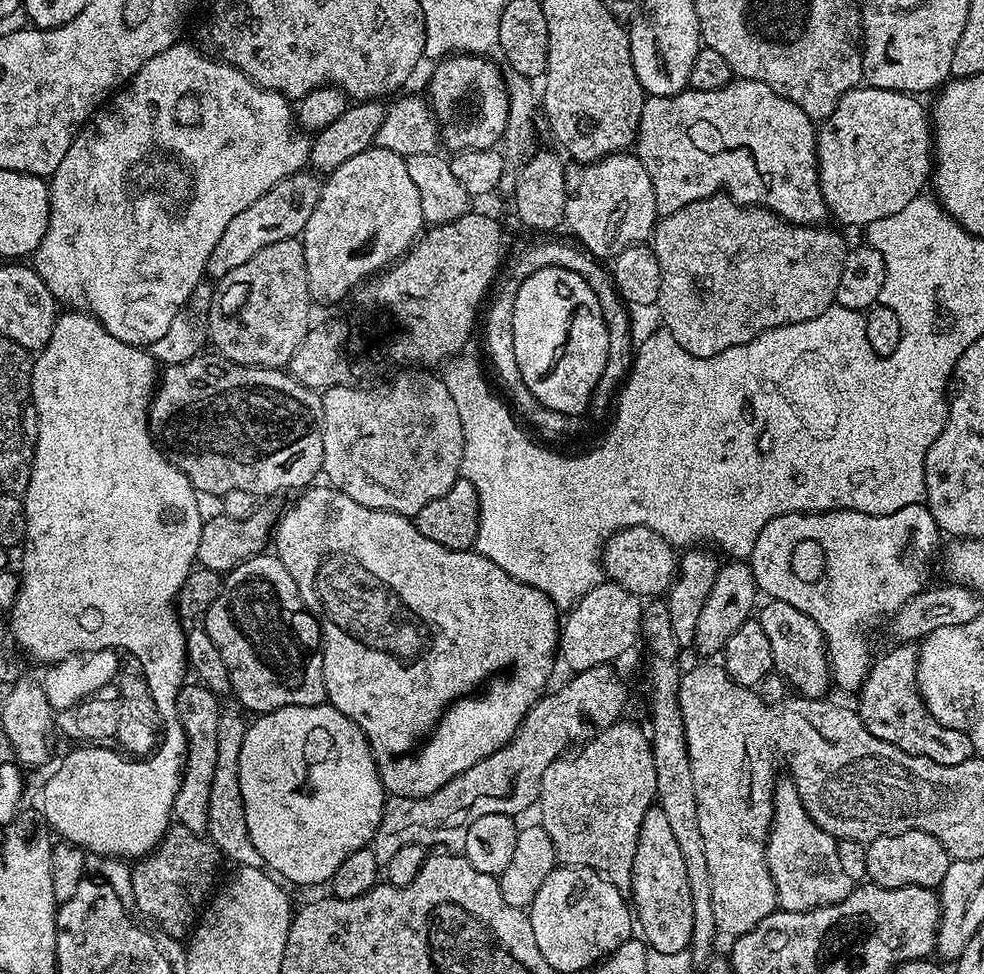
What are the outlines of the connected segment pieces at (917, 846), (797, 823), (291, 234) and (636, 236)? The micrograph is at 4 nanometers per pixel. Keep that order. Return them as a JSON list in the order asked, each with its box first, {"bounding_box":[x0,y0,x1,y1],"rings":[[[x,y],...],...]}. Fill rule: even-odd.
[{"bounding_box":[867,830,950,890],"rings":[[[906,830],[889,836],[879,836],[867,845],[867,879],[883,888],[901,888],[902,886],[922,886],[933,890],[939,889],[942,878],[950,863],[948,851],[930,834],[922,830]]]},{"bounding_box":[766,779,854,912],"rings":[[[791,779],[777,783],[772,805],[772,831],[768,834],[766,858],[776,887],[776,903],[786,912],[809,912],[842,902],[852,893],[854,882],[846,878],[838,863],[836,837],[826,834],[802,806],[802,798]]]},{"bounding_box":[207,170,322,281],"rings":[[[308,170],[295,172],[278,182],[258,202],[246,206],[242,214],[237,214],[226,226],[226,234],[218,238],[218,246],[210,253],[208,259],[207,275],[213,281],[218,281],[230,270],[243,266],[249,258],[254,258],[262,246],[274,246],[274,242],[297,239],[303,233],[306,222],[310,222],[310,214],[314,214],[314,206],[318,206],[318,198],[322,180],[319,175]]]},{"bounding_box":[564,152,657,258],"rings":[[[615,152],[592,164],[572,162],[565,167],[566,210],[564,219],[575,239],[597,258],[614,258],[631,244],[645,243],[657,223],[654,182],[646,174],[646,166],[634,154]],[[616,216],[616,228],[612,219]]]}]

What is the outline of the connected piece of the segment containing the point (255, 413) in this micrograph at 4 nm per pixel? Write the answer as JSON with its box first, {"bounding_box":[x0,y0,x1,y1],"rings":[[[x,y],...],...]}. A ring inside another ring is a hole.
{"bounding_box":[148,354,324,496],"rings":[[[197,354],[192,359],[184,361],[181,364],[169,364],[159,373],[158,383],[152,393],[152,402],[148,406],[148,431],[152,433],[153,440],[157,445],[162,446],[165,453],[170,454],[170,459],[178,470],[182,470],[182,474],[186,474],[186,478],[196,489],[197,493],[208,496],[224,496],[227,492],[245,492],[248,496],[276,496],[279,492],[288,492],[291,488],[295,490],[303,490],[313,483],[312,480],[317,475],[321,475],[324,467],[324,451],[322,450],[322,406],[320,405],[321,393],[319,391],[307,388],[299,384],[294,377],[288,375],[287,371],[279,368],[248,368],[244,364],[236,364],[233,360],[225,360],[223,358],[215,358],[216,360],[207,360],[204,354]]]}

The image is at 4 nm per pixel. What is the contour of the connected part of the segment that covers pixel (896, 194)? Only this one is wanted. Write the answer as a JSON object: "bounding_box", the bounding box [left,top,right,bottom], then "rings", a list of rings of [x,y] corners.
{"bounding_box":[816,86,934,226],"rings":[[[857,86],[842,94],[834,114],[819,125],[816,161],[820,163],[822,198],[829,213],[842,223],[867,226],[878,218],[890,218],[925,191],[924,184],[926,188],[934,171],[934,137],[929,109],[916,100],[907,92]]]}

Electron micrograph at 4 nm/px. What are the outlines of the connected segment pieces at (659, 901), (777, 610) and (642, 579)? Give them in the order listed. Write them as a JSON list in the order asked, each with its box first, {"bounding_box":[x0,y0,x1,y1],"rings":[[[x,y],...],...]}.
[{"bounding_box":[630,806,694,954],"rings":[[[658,806],[646,810],[646,818],[642,818],[638,850],[634,850],[630,904],[649,949],[675,954],[691,945],[694,906],[690,906],[690,881],[686,878],[686,865],[678,842],[670,831],[666,814],[662,814]]]},{"bounding_box":[758,599,831,700],"rings":[[[769,599],[764,609],[758,612],[762,630],[766,630],[766,638],[770,641],[770,658],[775,673],[781,677],[801,696],[809,700],[823,699],[828,688],[831,689],[831,660],[828,658],[828,647],[824,641],[822,630],[798,606],[790,606],[790,602]]]},{"bounding_box":[602,526,678,598],"rings":[[[646,526],[623,528],[614,532],[602,553],[605,577],[641,598],[660,598],[671,589],[678,575],[678,552],[668,539]]]}]

